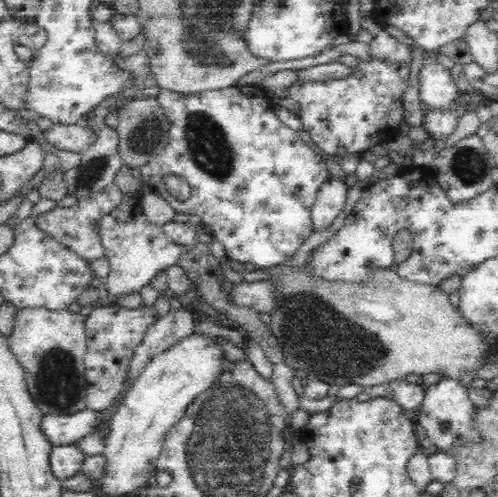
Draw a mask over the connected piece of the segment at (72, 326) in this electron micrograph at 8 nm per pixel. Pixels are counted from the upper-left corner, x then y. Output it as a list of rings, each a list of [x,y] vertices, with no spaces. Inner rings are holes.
[[[20,310],[7,346],[20,367],[36,407],[47,415],[74,414],[87,410],[88,375],[84,356],[88,337],[82,310]]]

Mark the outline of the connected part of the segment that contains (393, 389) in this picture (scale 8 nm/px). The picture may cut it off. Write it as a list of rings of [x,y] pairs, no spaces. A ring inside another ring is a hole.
[[[405,377],[391,378],[377,384],[382,386],[382,399],[406,410],[416,410],[422,402],[422,386],[406,382]]]

